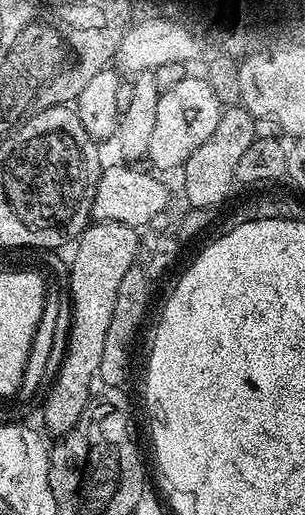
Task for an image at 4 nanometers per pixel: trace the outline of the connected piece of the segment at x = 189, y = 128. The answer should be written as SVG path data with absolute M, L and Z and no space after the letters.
M185 77L179 80L179 84L164 87L159 96L159 109L151 132L148 165L158 166L153 167L158 171L176 171L184 166L187 156L191 156L191 152L195 152L195 148L199 148L199 144L203 144L203 140L211 136L211 132L215 132L222 109L221 101L215 96L215 92L211 92L211 84L203 80Z

